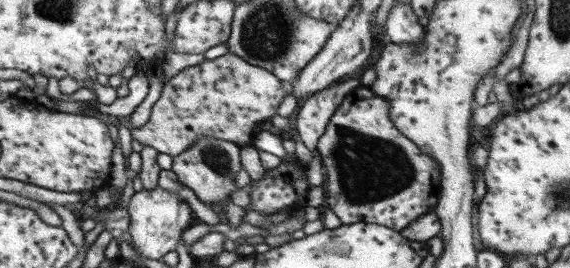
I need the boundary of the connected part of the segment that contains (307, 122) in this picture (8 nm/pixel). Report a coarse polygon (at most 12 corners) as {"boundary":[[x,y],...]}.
{"boundary":[[346,80],[312,93],[292,115],[296,138],[316,154],[340,101],[360,85]]}

